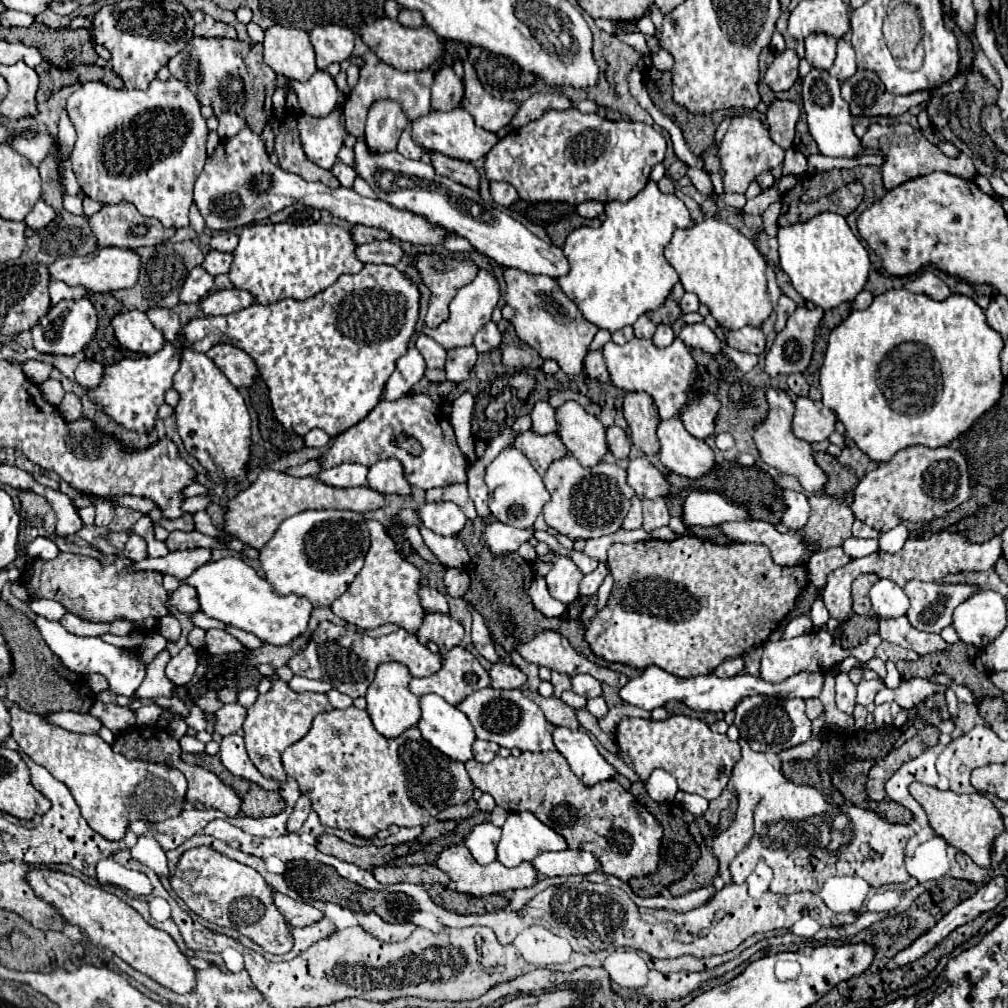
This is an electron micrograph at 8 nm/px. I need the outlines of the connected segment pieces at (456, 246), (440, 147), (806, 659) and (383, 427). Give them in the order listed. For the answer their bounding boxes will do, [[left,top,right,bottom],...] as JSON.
[[444,238,476,252],[412,108,500,162],[760,630,880,682],[320,394,468,490]]

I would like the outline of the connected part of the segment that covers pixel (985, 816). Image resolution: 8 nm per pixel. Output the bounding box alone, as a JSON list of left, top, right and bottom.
[910,784,1006,868]

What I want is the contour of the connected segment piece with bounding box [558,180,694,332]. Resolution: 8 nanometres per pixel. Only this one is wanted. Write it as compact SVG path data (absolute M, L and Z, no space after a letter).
M650 180L628 202L608 202L606 220L600 228L582 226L566 238L564 254L568 256L570 272L558 284L576 302L584 318L598 328L616 332L632 326L648 310L660 308L672 292L678 274L662 252L676 228L692 226L694 220L686 204L674 194L660 192L658 184Z

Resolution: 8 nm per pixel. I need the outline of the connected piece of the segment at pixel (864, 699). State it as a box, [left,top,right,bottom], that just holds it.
[858,680,884,706]

